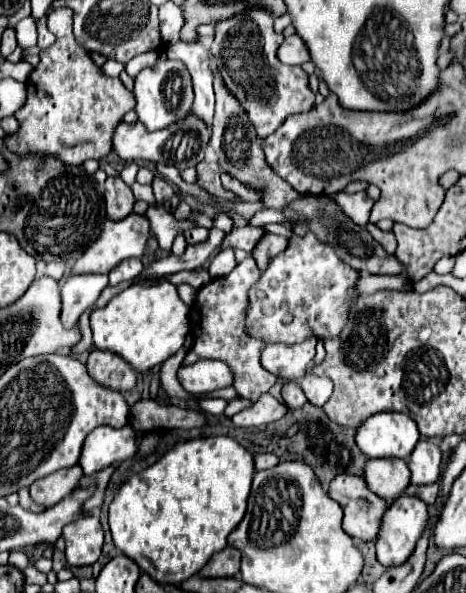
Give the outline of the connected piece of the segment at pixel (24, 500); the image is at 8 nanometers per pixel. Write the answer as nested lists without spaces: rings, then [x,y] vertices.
[[[21,489],[21,491],[19,491],[19,505],[21,505],[23,509],[27,509],[27,511],[33,511],[33,513],[41,513],[41,511],[43,511],[43,507],[37,505],[37,503],[29,497],[29,489]]]

